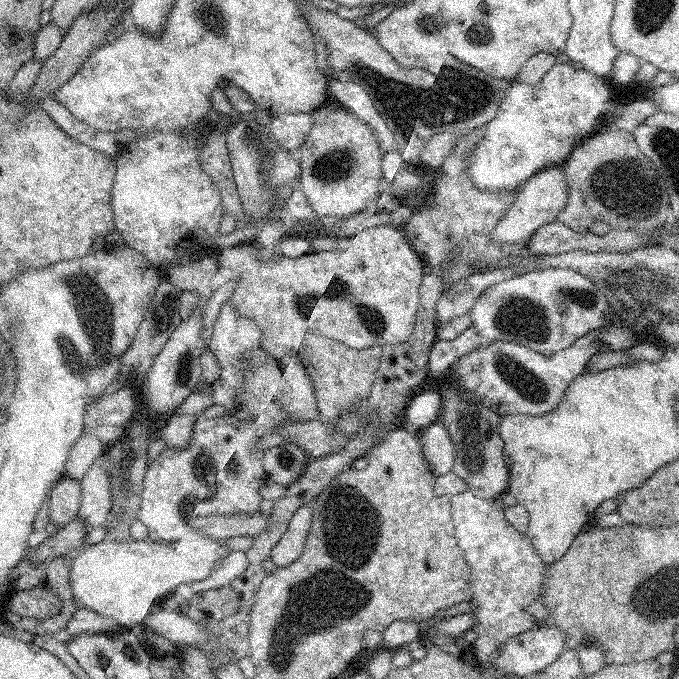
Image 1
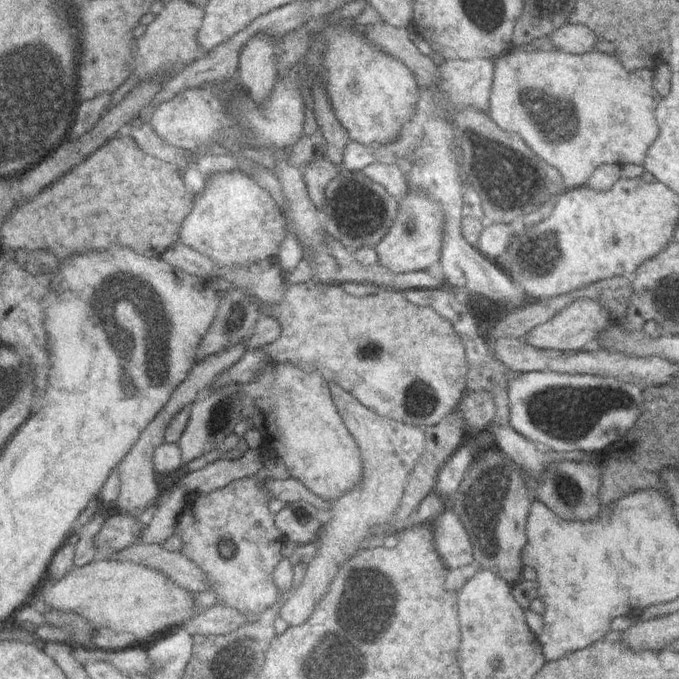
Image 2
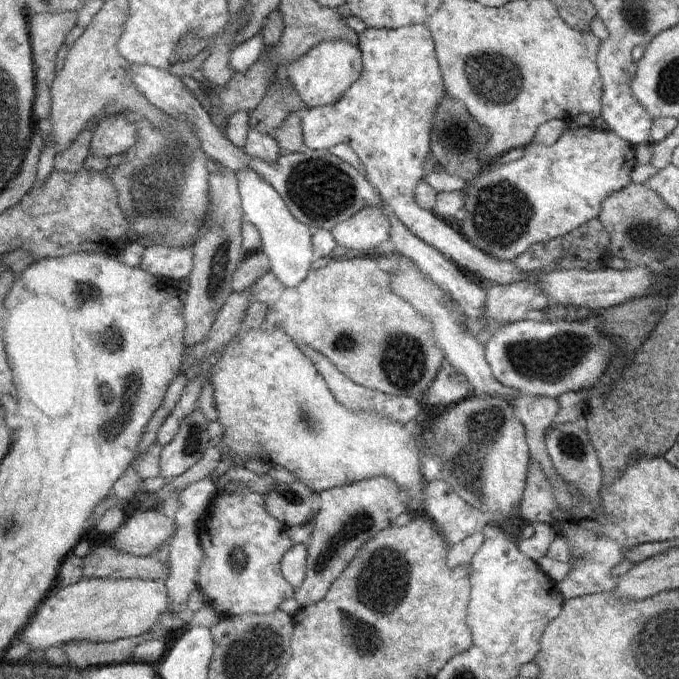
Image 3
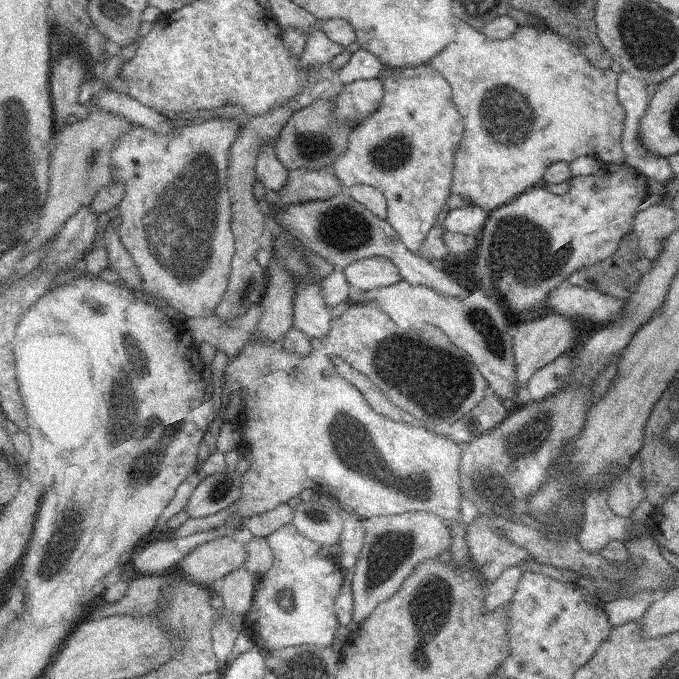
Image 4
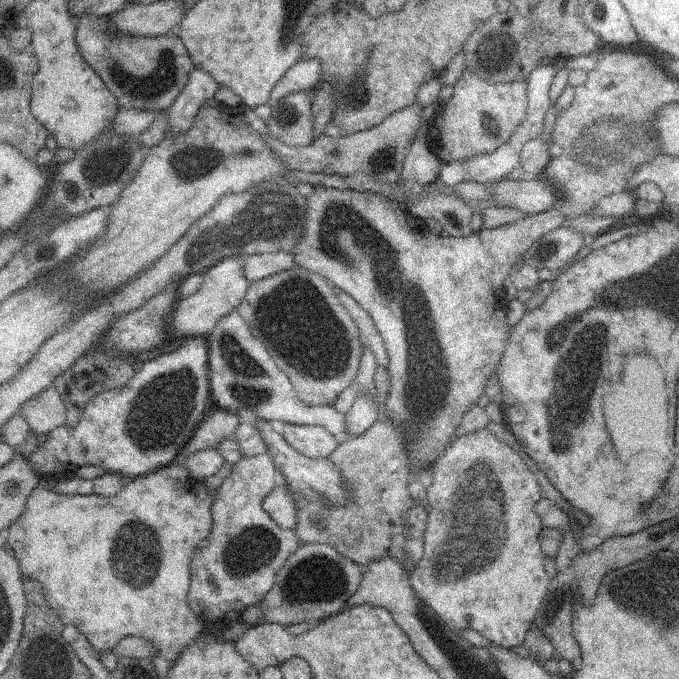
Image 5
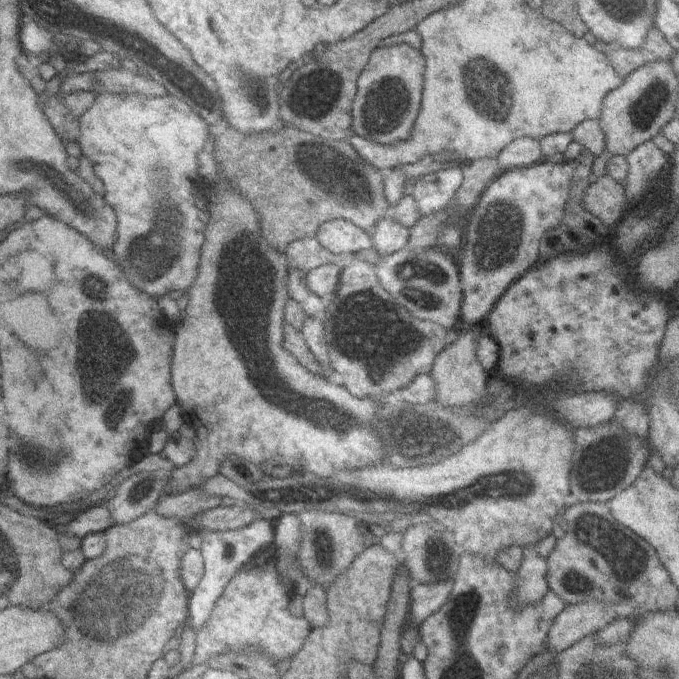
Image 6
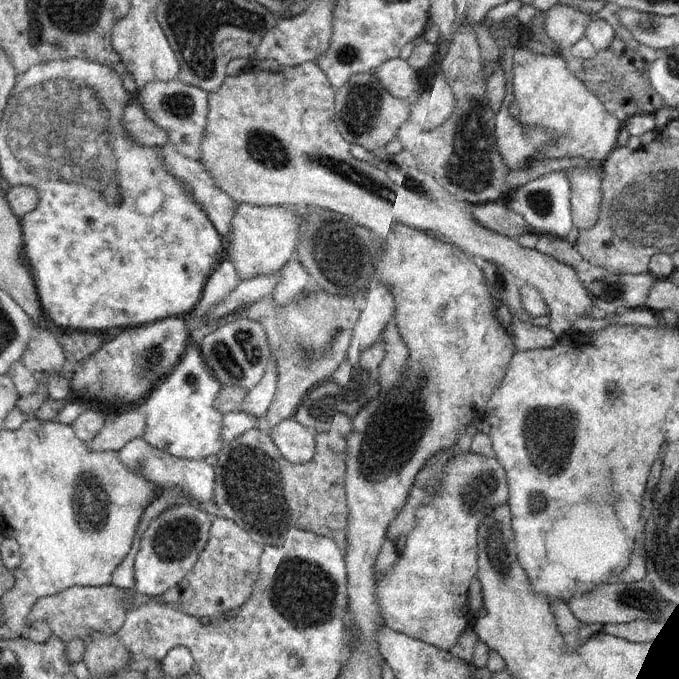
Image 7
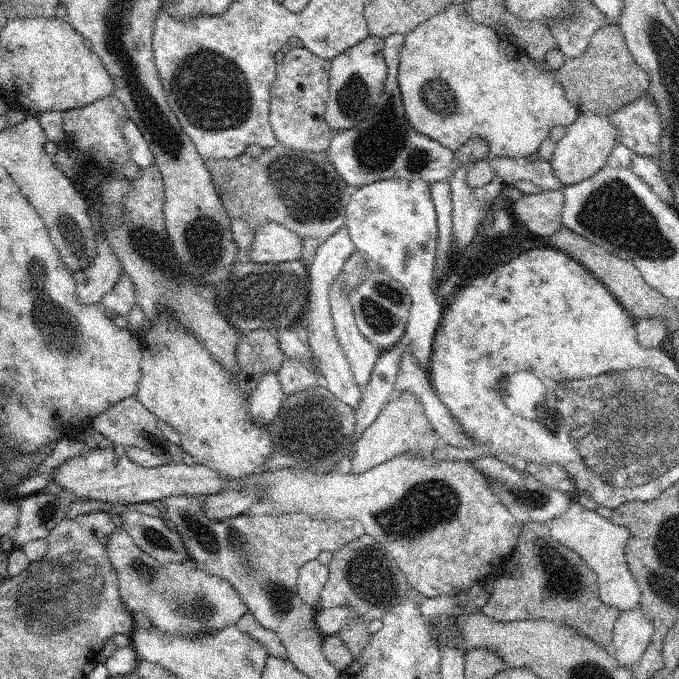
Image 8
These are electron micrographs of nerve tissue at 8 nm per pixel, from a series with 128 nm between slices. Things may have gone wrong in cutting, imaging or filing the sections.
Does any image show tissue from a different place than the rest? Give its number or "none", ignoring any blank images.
none

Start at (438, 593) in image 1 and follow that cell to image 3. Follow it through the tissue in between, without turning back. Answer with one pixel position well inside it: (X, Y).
(397, 615)

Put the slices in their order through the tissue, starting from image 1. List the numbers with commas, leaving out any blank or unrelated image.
1, 2, 3, 4, 5, 6, 7, 8

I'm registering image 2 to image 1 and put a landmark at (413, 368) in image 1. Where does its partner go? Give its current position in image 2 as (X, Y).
(450, 452)

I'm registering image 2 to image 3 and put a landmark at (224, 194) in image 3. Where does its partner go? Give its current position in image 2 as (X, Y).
(265, 200)

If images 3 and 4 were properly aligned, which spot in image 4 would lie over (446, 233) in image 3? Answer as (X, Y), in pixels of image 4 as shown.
(466, 269)

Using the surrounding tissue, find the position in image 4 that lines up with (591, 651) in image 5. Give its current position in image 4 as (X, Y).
(40, 138)

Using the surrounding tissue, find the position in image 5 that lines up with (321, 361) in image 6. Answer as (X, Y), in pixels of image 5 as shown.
(363, 323)

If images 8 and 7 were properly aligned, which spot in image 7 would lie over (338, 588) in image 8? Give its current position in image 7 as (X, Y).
(401, 112)

